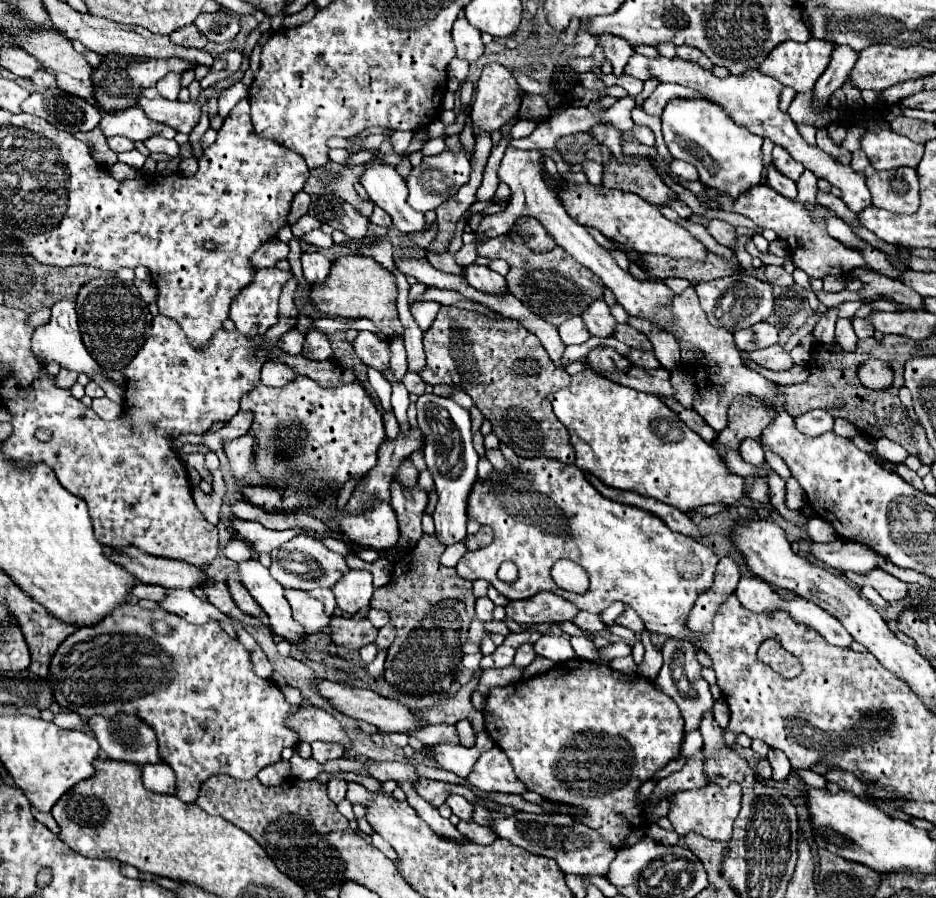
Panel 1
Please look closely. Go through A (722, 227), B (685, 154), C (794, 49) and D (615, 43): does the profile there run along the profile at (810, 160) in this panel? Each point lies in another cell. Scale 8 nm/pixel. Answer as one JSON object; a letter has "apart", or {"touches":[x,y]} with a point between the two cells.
{"A":"apart","B":{"touches":[733,119]},"C":{"touches":[772,76]},"D":{"touches":[626,62]}}

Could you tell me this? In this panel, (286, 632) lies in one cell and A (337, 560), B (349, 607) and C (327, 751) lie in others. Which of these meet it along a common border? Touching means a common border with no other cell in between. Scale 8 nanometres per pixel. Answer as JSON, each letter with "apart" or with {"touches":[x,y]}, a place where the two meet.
{"A":{"touches":[275,579]},"B":"apart","C":"apart"}

